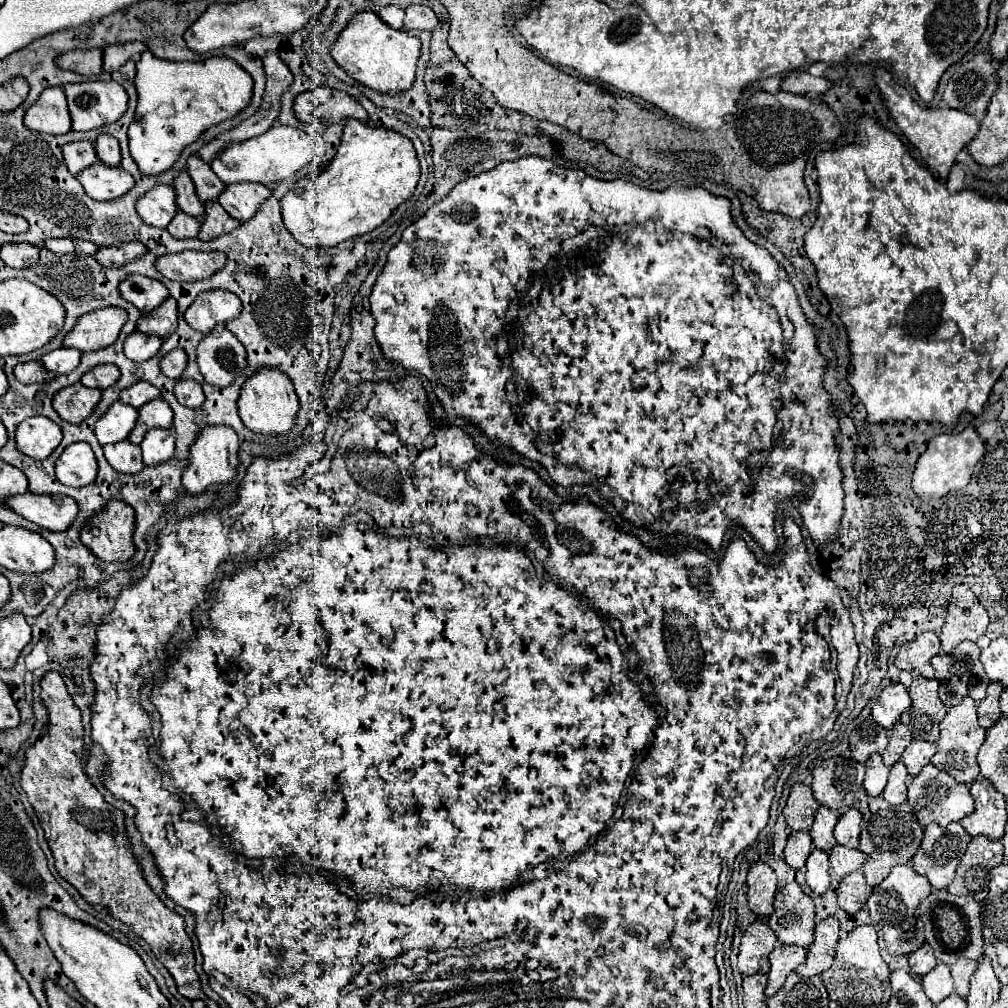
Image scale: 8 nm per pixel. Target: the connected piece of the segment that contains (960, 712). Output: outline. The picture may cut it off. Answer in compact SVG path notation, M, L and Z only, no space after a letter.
M966 698L958 706L950 708L948 714L944 716L944 720L940 722L938 752L934 754L932 764L940 770L948 770L948 774L952 774L958 782L970 784L970 782L978 780L980 774L978 774L976 754L978 754L978 748L984 742L984 736L986 736L986 730L978 726L978 718L976 718L976 702L972 698Z

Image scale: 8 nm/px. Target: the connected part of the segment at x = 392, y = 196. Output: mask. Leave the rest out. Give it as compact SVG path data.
M348 118L332 162L314 178L304 178L282 196L282 218L288 232L304 246L332 248L340 242L378 228L414 194L420 164L412 142L390 128L368 126Z

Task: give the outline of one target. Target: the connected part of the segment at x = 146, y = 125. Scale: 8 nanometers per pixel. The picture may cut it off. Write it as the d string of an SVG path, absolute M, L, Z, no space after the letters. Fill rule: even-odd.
M144 52L136 64L134 86L138 92L138 106L134 122L128 128L128 142L130 154L144 174L162 174L164 170L168 170L168 166L176 162L184 146L198 140L200 134L210 126L236 116L250 104L252 98L252 76L248 76L248 72L232 58L224 56L212 56L200 62L170 62Z

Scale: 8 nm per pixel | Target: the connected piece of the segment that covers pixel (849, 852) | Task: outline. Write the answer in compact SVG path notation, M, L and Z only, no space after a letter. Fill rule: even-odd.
M836 844L830 852L830 876L844 878L864 864L864 852Z

